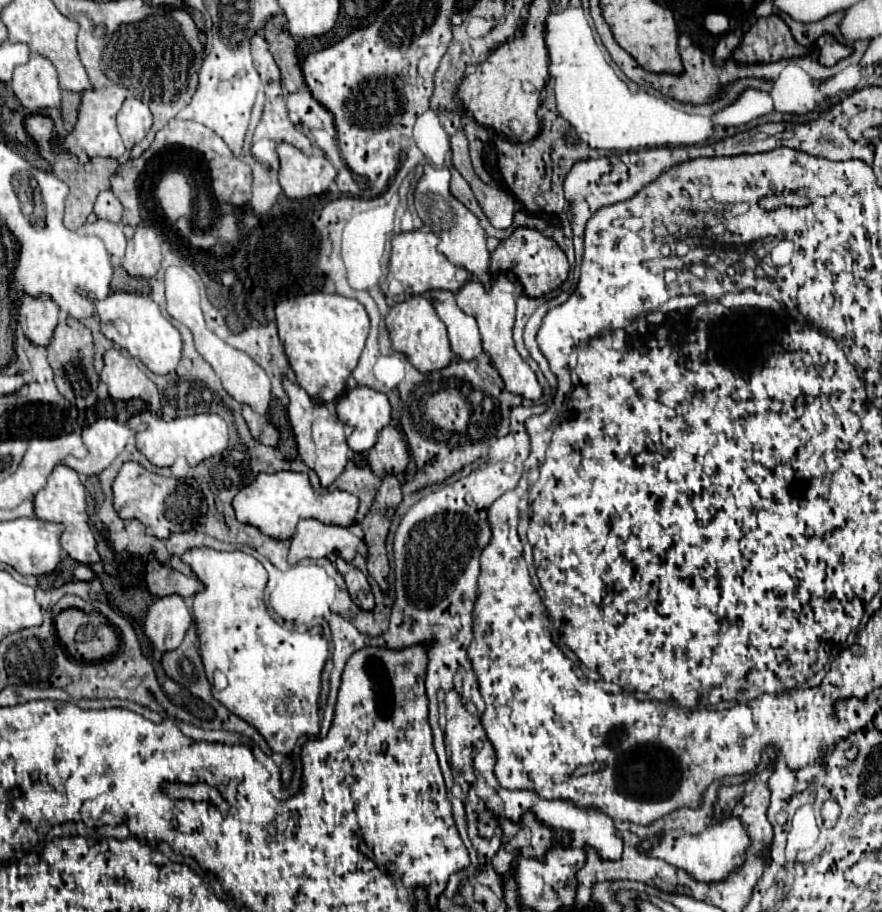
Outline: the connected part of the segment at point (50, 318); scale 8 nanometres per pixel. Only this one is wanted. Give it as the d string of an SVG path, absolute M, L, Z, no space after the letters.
M24 297L20 305L18 323L24 335L34 343L46 347L52 339L52 333L60 321L60 309L50 297Z

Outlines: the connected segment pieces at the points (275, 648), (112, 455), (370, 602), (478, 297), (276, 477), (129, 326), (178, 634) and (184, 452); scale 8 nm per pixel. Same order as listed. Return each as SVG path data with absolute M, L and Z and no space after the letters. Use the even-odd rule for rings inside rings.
M190 549L182 555L182 561L192 567L196 577L204 583L204 591L194 595L194 619L198 629L198 649L204 663L206 677L212 677L216 669L220 669L228 677L228 687L216 693L216 699L226 705L234 715L242 717L246 723L258 729L258 733L266 739L268 747L274 753L288 757L294 749L294 743L302 735L318 735L320 719L318 719L318 695L320 695L320 675L324 663L328 659L328 643L322 635L320 627L298 633L280 627L266 611L264 605L264 587L268 581L266 569L252 557L242 551L214 551L214 549ZM284 705L286 711L280 713L278 707Z
M98 419L82 431L88 455L82 459L68 455L62 463L72 467L76 473L98 475L124 451L130 437L132 431L126 425L120 425L114 419Z
M338 559L338 569L342 569L342 577L346 579L348 585L348 593L352 597L352 601L366 611L374 609L374 595L370 589L370 583L366 579L364 573L360 573L358 569L352 567L352 563L346 563L342 559Z
M500 275L492 287L486 291L482 287L482 283L478 281L468 281L456 295L456 305L470 317L476 319L478 327L480 327L480 335L482 335L482 347L484 353L492 359L492 365L498 369L500 377L504 379L504 385L510 393L522 395L524 399L530 401L538 401L542 395L542 389L536 381L534 371L522 361L522 357L518 355L514 341L512 341L512 325L514 325L514 311L516 311L516 297L514 297L514 283L506 277Z
M276 471L276 473L260 473L250 485L246 485L232 501L236 519L246 525L254 525L262 529L268 537L276 541L290 539L296 533L296 523L300 519L318 519L326 525L342 525L348 527L354 523L354 515L358 509L358 497L346 491L328 491L326 495L316 495L310 487L308 475L294 471Z
M110 293L106 299L94 301L96 317L102 327L102 335L122 349L126 349L134 359L142 361L152 373L166 375L174 371L182 353L182 339L178 329L160 313L158 303L150 297L138 293Z
M180 595L160 597L148 607L144 619L144 633L158 651L166 653L174 651L182 643L190 623L190 611L186 609Z
M200 413L200 415L172 419L172 421L152 417L146 429L136 433L136 447L156 467L172 467L172 463L178 457L186 457L190 465L198 465L206 457L224 451L226 445L228 445L228 425L220 415L214 413Z

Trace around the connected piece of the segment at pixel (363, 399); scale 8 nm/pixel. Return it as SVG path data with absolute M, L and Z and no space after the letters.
M350 387L348 395L336 403L336 413L342 423L354 427L348 447L356 453L368 451L378 433L390 423L388 397L368 387Z

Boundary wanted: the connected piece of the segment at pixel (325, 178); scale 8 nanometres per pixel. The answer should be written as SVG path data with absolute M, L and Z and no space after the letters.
M278 143L280 171L278 183L286 197L304 199L312 195L322 195L328 191L336 177L336 169L324 155L304 155L290 143Z

